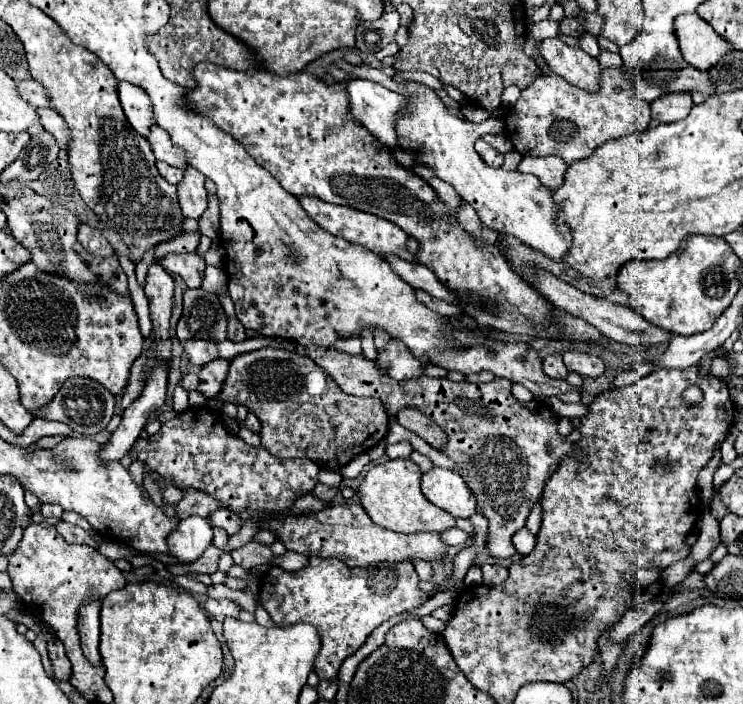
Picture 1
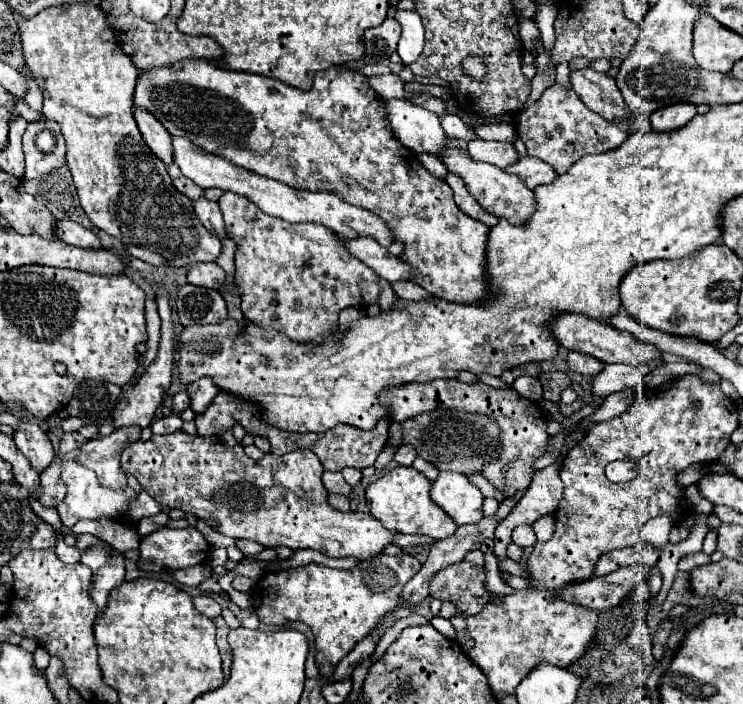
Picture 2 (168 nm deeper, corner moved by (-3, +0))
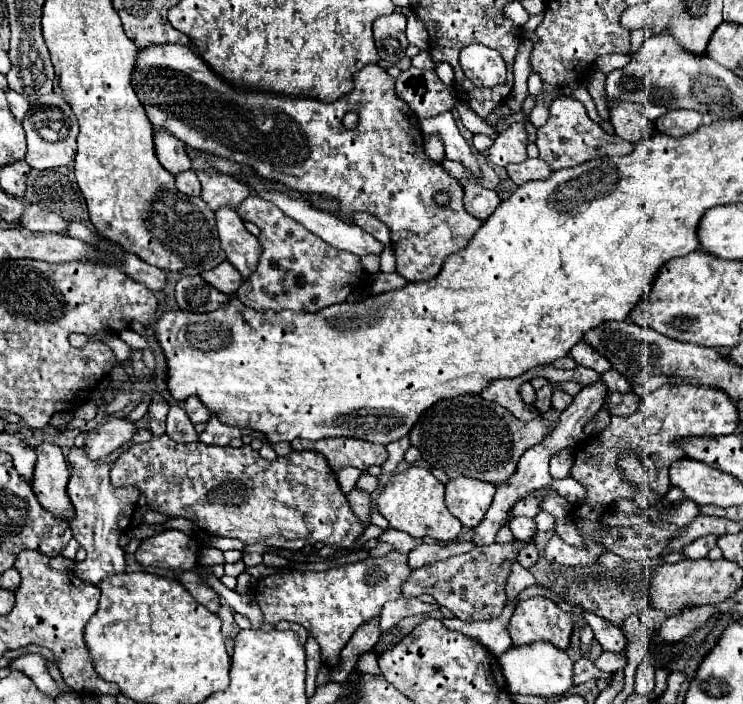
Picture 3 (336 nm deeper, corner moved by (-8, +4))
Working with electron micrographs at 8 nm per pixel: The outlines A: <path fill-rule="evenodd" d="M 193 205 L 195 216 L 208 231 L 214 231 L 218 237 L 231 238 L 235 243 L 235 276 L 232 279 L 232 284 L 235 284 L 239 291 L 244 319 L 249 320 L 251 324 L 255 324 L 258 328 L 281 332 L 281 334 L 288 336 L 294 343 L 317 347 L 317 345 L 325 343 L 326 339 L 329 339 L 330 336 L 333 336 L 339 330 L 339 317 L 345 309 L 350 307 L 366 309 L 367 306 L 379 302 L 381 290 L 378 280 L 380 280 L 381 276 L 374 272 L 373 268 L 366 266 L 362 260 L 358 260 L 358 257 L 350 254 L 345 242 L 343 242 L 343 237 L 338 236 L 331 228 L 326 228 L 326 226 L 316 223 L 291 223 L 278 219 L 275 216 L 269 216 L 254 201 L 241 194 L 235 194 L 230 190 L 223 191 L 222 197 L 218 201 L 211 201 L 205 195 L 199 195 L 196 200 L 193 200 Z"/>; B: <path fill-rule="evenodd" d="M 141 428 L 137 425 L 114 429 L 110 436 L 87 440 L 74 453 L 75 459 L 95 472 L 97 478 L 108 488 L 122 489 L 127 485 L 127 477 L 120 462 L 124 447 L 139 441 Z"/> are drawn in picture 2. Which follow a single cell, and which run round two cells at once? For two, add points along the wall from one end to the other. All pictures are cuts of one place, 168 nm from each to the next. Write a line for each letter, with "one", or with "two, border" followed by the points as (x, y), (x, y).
A: two, border (217, 201), (216, 203), (222, 214), (224, 231), (227, 236)
B: one

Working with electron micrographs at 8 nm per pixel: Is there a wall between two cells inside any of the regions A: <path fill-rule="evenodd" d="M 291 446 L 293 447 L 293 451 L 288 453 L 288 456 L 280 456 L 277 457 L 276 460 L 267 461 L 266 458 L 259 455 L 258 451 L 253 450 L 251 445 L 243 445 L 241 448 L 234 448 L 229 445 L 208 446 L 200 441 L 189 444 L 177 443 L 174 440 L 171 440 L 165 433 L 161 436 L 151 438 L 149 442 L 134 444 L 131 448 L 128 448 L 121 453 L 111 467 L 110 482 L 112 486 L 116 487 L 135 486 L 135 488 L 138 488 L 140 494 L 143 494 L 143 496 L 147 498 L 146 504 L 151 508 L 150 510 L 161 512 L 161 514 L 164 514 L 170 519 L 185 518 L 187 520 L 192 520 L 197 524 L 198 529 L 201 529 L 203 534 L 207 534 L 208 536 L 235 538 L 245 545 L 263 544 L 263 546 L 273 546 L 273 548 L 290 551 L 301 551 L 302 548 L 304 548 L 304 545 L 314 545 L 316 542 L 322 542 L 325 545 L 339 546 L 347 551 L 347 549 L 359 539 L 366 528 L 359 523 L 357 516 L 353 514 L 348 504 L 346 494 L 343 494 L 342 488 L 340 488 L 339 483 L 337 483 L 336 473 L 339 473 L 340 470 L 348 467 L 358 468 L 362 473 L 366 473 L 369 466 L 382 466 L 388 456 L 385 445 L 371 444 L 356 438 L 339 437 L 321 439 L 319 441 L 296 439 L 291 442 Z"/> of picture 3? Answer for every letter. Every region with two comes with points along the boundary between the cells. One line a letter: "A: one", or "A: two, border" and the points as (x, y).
A: two, border (293, 451), (318, 451), (328, 465), (336, 472)

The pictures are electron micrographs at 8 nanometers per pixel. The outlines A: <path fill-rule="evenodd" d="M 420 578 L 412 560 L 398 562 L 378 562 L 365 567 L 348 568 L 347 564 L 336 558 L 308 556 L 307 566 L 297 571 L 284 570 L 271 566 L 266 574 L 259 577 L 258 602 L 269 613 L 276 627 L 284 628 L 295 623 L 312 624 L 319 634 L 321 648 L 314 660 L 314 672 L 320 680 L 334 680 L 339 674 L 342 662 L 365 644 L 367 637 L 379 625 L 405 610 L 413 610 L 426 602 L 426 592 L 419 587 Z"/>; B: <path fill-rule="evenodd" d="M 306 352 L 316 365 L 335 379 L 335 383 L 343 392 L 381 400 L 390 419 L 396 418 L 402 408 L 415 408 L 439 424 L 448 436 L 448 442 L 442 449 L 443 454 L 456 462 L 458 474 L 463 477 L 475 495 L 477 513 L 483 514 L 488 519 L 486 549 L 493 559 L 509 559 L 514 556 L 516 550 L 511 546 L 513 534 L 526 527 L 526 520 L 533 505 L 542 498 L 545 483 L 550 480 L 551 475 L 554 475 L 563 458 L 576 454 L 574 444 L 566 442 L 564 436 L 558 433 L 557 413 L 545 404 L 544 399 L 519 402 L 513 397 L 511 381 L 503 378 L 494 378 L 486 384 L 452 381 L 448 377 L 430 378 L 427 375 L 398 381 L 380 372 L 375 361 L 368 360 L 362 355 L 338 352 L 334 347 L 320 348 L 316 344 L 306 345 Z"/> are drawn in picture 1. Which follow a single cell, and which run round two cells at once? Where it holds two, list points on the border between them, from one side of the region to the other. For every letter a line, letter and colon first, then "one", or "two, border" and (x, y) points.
A: one
B: one

